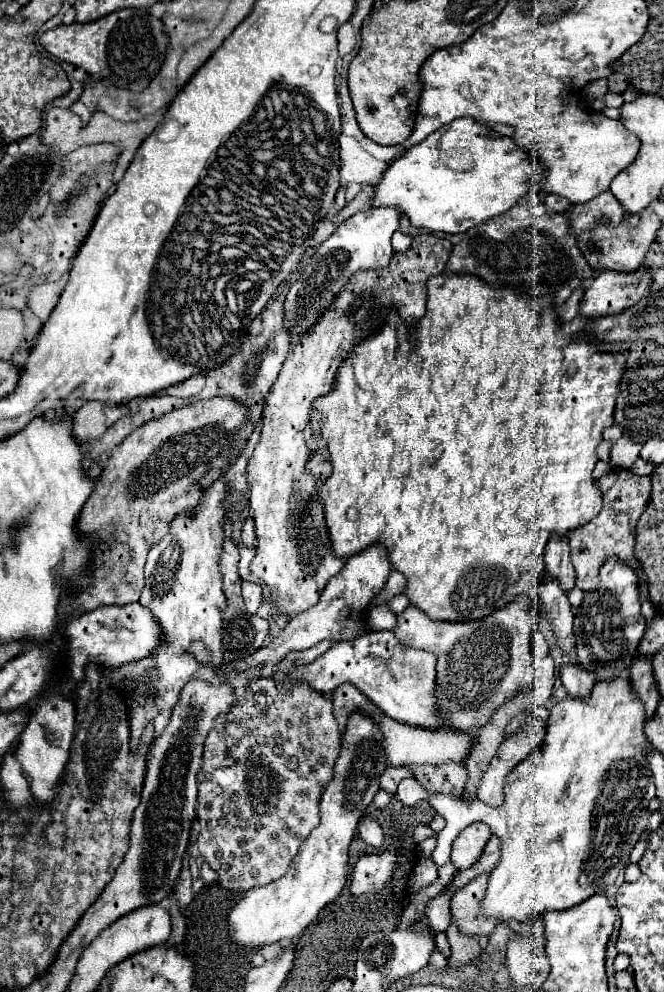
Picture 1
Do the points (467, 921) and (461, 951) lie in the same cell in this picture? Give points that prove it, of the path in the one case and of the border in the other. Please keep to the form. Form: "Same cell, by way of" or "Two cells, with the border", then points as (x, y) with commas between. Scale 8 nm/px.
Two cells, with the border (452, 925), (457, 926), (457, 928), (463, 934), (469, 935), (471, 936), (471, 938), (481, 936), (488, 937)

